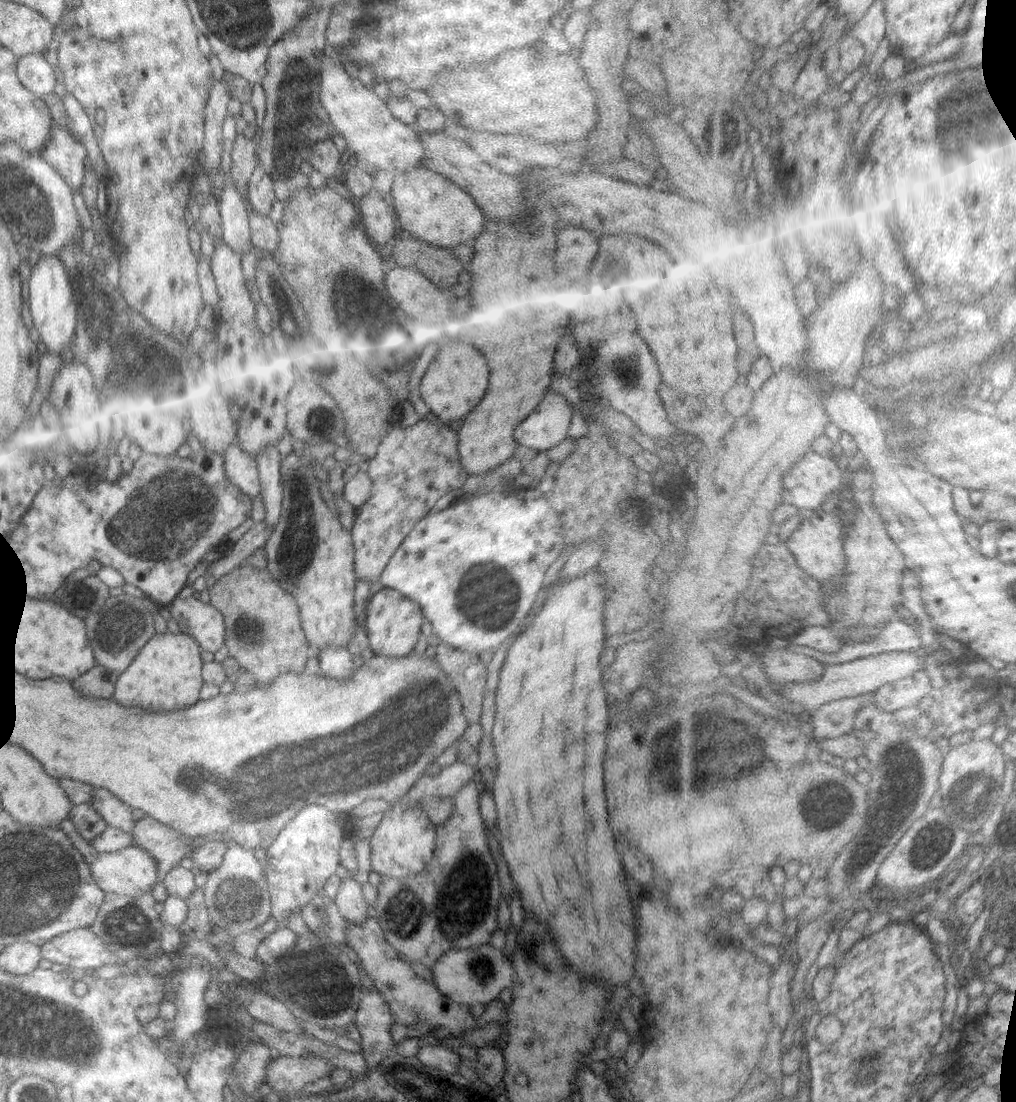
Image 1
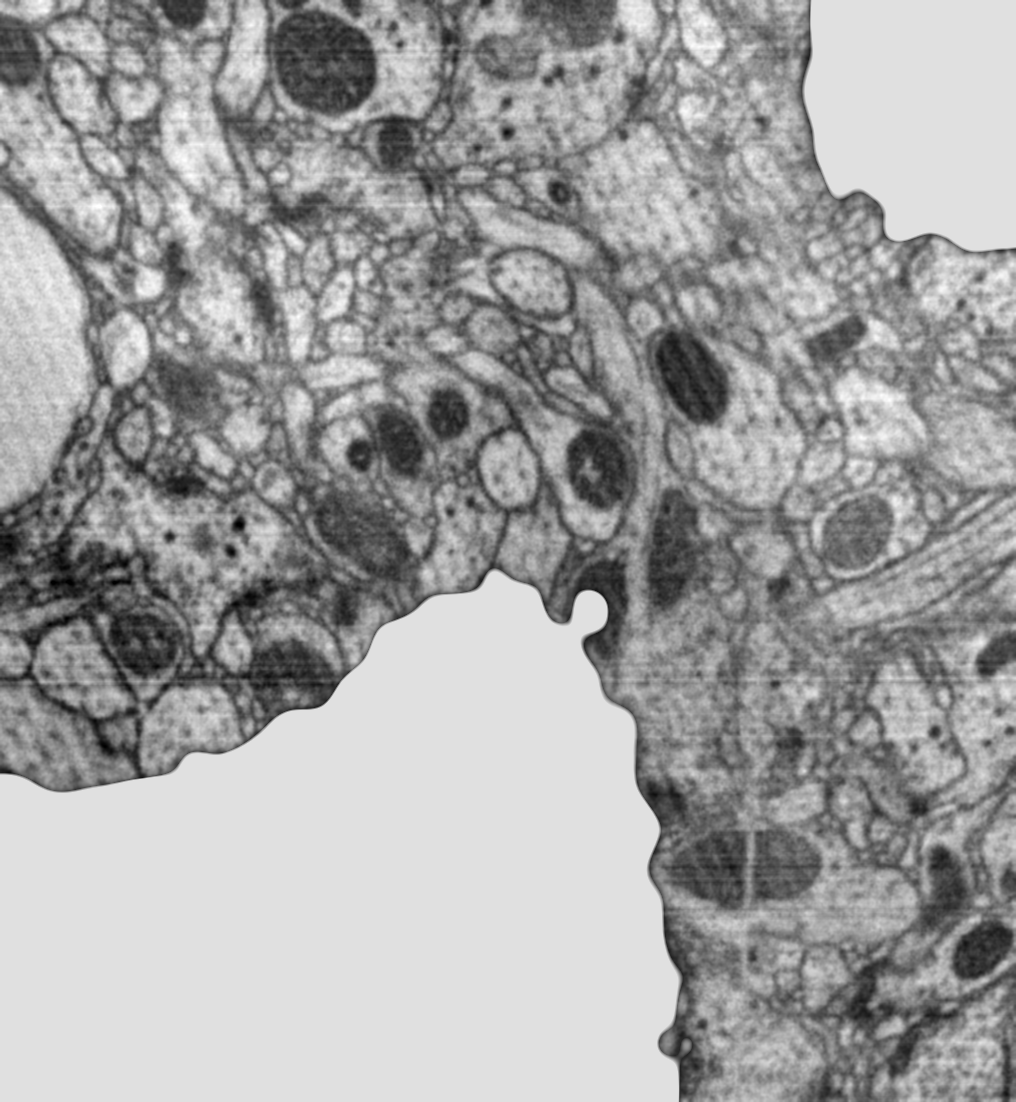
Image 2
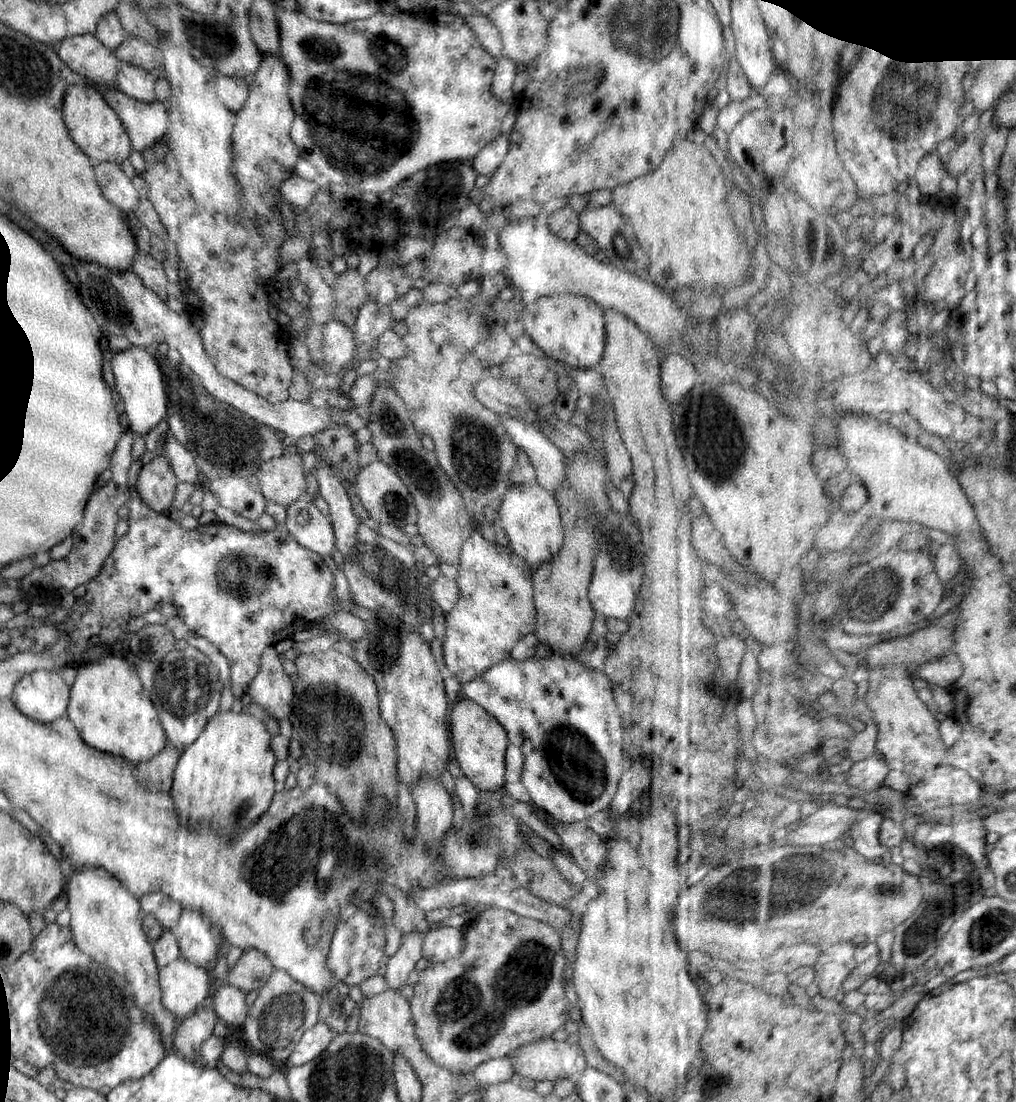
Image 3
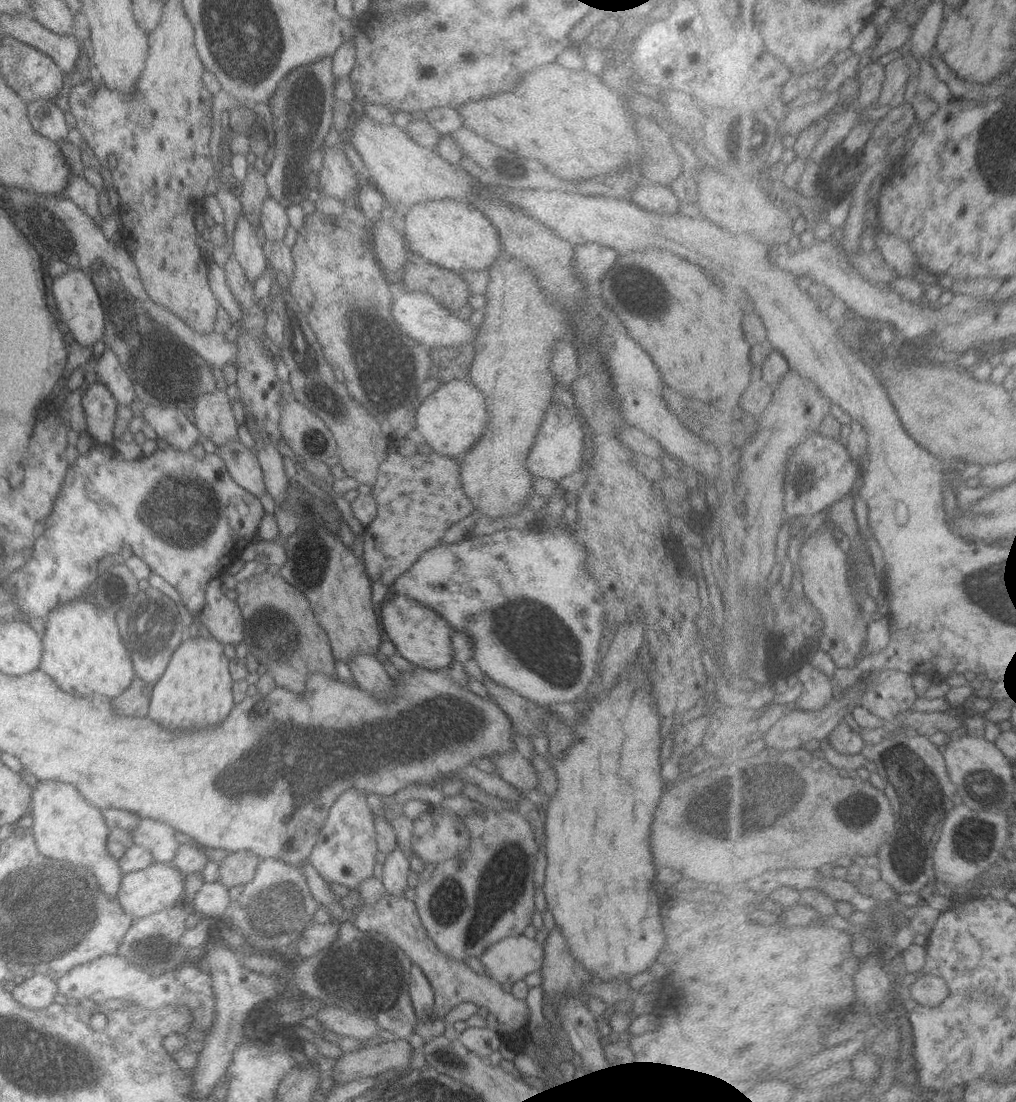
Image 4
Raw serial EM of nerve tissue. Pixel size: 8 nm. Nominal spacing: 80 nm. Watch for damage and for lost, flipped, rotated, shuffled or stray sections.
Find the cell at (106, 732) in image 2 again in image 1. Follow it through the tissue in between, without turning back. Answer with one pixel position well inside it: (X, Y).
(97, 682)

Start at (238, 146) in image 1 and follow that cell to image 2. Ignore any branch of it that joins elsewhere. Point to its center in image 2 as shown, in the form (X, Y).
(318, 262)

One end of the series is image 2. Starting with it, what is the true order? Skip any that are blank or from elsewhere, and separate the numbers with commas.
2, 3, 4, 1

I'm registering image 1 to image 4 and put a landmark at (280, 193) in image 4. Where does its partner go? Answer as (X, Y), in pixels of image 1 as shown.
(268, 169)

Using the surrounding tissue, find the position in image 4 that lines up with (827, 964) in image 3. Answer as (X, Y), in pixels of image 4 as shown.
(814, 883)

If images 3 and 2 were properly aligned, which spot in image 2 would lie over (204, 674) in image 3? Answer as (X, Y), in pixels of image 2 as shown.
(167, 635)

